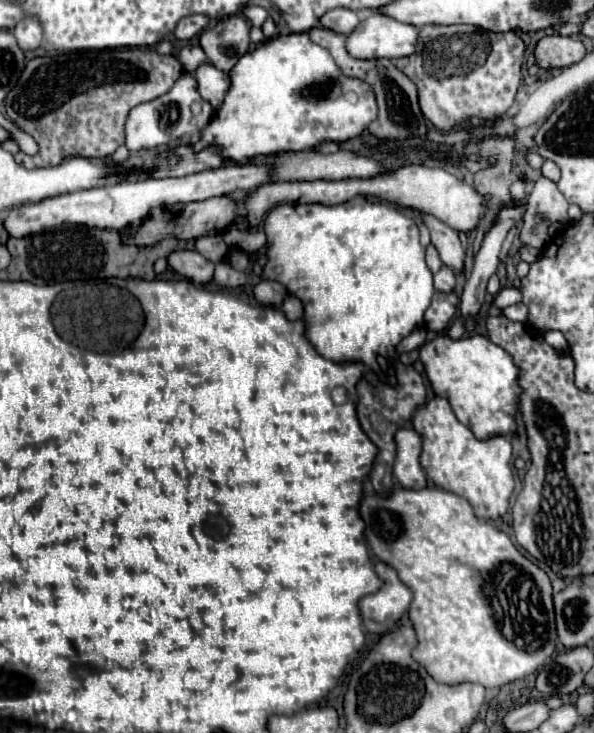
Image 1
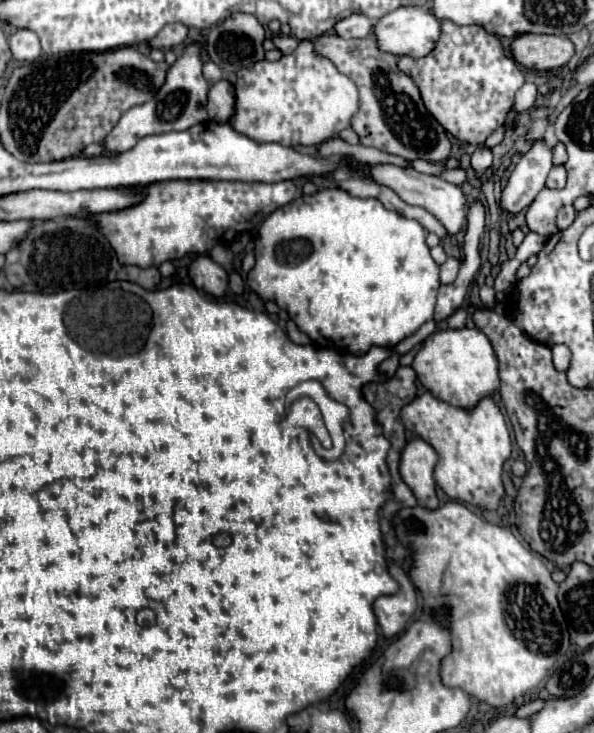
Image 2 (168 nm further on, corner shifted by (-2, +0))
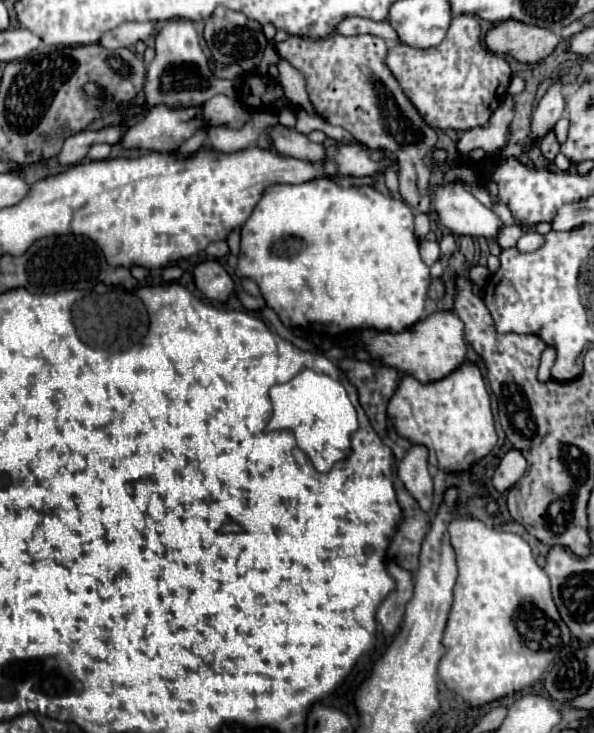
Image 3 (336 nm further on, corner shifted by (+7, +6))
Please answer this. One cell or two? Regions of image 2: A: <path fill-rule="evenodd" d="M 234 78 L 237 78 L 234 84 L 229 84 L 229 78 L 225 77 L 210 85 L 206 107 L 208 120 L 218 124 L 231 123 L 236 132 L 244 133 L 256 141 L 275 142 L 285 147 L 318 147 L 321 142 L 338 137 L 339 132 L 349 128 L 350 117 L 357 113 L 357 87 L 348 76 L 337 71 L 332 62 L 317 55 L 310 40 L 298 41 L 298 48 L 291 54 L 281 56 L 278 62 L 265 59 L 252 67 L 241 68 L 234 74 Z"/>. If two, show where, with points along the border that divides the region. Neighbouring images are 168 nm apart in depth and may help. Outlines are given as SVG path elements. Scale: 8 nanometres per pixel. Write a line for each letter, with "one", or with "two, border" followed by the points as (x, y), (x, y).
A: two, border (234, 83), (235, 106), (230, 122)

